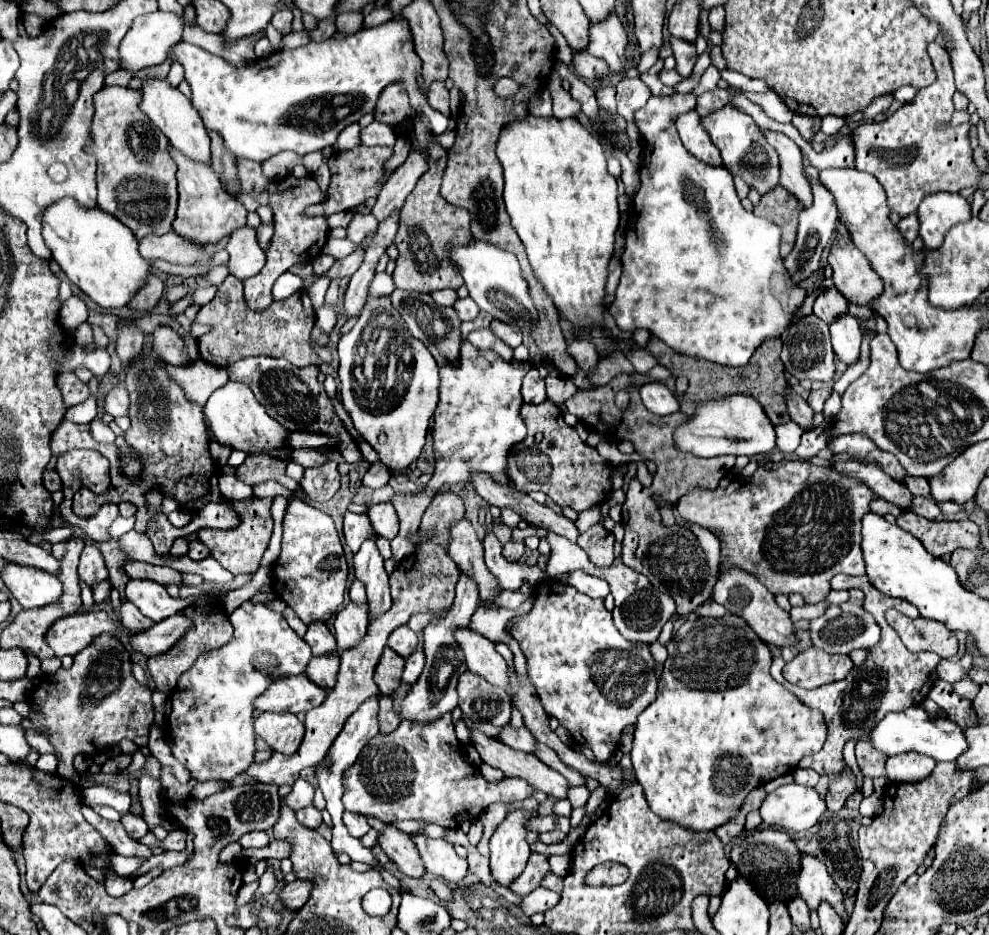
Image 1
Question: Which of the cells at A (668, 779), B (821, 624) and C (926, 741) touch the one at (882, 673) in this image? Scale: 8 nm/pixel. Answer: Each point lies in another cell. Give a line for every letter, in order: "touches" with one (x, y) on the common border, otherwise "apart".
A: touches (804, 703)
B: touches (876, 623)
C: touches (886, 714)

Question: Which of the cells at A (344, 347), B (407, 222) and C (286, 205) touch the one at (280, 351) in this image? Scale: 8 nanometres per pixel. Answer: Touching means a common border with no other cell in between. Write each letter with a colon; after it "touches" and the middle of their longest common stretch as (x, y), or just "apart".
A: apart
B: apart
C: touches (248, 307)

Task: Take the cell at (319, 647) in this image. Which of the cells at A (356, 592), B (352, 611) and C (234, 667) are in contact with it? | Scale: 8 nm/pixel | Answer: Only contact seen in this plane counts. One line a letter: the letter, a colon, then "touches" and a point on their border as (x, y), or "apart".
A: apart
B: touches (335, 642)
C: touches (308, 645)

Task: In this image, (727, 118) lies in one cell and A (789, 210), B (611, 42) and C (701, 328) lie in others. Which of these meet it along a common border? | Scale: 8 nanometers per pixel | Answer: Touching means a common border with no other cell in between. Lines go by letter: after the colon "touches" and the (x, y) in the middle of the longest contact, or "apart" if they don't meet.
A: touches (769, 191)
B: apart
C: touches (728, 171)

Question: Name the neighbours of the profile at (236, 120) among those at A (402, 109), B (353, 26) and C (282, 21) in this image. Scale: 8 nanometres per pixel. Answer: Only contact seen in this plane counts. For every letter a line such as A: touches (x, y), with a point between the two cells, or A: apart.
A: touches (406, 91)
B: touches (352, 34)
C: apart

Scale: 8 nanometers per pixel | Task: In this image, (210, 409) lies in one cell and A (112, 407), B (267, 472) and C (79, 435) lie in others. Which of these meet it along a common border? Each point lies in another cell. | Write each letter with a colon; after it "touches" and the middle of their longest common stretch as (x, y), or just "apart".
A: apart
B: touches (260, 453)
C: touches (205, 422)

